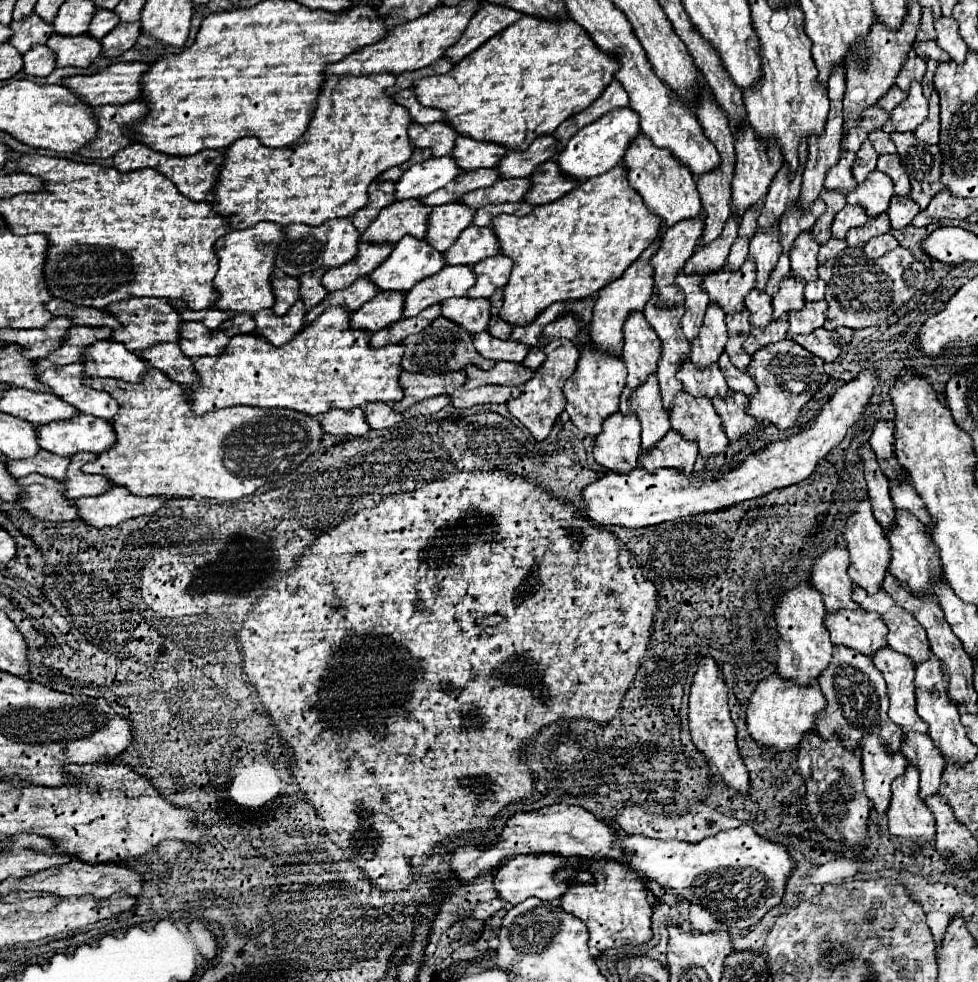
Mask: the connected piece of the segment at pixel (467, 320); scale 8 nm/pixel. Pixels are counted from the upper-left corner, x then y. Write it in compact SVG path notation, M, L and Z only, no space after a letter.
M454 297L440 303L442 317L466 327L470 335L482 333L490 321L490 301L488 299L468 299L468 297Z

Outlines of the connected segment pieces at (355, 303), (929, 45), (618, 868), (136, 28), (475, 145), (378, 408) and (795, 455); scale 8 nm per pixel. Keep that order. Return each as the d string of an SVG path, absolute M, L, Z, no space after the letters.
M360 277L360 279L358 279L354 285L350 285L348 289L328 293L328 295L326 295L326 301L328 301L330 305L338 305L338 307L344 307L344 309L348 309L348 311L356 311L356 309L360 309L366 301L370 301L376 293L378 293L376 285L370 283L368 277Z
M920 41L916 43L914 51L918 51L918 55L922 59L934 59L934 61L950 61L950 57L946 55L946 51L942 51L936 41Z
M590 861L580 863L576 867L588 867L594 875L594 883L570 883L568 891L560 897L562 909L574 917L578 917L590 933L588 945L598 951L606 951L622 945L642 945L652 939L652 907L648 903L648 891L644 881L634 875L620 861Z
M120 23L116 25L104 39L102 39L102 49L108 57L120 57L124 51L128 51L138 35L140 35L140 23Z
M458 137L452 151L452 159L458 163L458 167L470 171L480 167L496 167L504 157L504 153L506 153L506 147L500 147L498 143Z
M368 403L364 409L364 415L370 429L388 429L406 417L406 413L396 413L386 403Z
M862 371L854 381L842 385L832 399L806 423L806 427L786 439L778 439L768 443L766 447L748 455L734 469L726 471L722 477L694 477L682 475L682 471L662 469L662 471L646 471L644 467L636 467L630 473L612 473L588 485L582 495L588 505L588 515L598 525L622 525L622 527L646 527L658 525L664 521L674 521L688 515L714 513L720 509L728 509L732 505L744 503L748 499L758 499L768 495L774 489L782 489L794 483L804 481L818 465L818 461L834 449L844 437L846 431L862 419L866 403L876 387L874 371Z

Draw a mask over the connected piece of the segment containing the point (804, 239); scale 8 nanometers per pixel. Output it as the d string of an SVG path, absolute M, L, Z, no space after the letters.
M810 231L800 233L798 239L792 243L790 261L792 261L792 271L794 271L794 275L798 279L804 279L804 281L818 279L818 273L816 273L816 267L818 267L818 261L816 261L818 247L820 245L812 239Z

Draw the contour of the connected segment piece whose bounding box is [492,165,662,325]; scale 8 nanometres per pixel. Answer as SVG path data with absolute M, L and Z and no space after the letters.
M622 165L610 169L606 175L588 179L572 189L572 193L562 199L534 207L524 217L516 215L498 215L494 217L492 229L500 243L500 253L514 261L512 275L504 287L504 305L498 313L510 325L528 325L532 323L546 307L556 301L578 301L592 297L608 283L616 281L660 233L660 223L654 213L638 199L638 191L628 185L626 169Z

